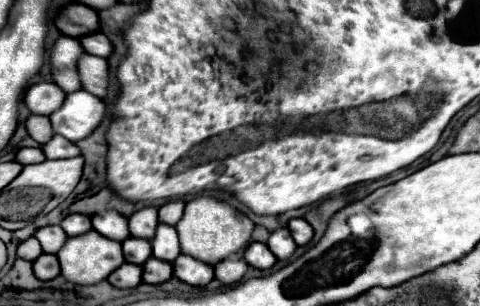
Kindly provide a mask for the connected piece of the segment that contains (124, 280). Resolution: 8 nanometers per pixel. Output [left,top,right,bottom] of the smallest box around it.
[108,262,142,288]

